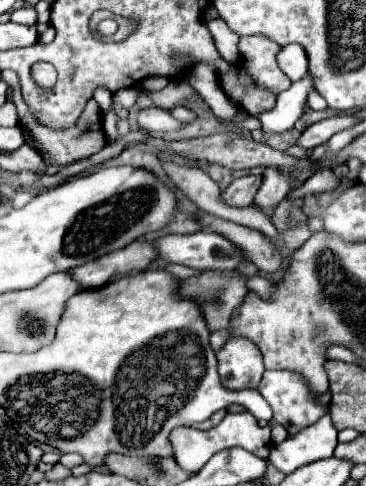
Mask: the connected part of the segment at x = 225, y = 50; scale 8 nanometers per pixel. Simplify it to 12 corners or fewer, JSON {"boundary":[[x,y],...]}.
{"boundary":[[222,19],[208,21],[218,53],[238,61],[238,39]]}

